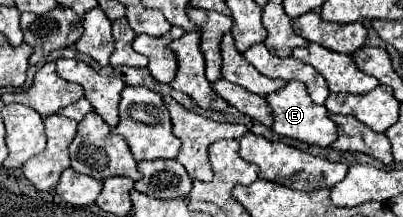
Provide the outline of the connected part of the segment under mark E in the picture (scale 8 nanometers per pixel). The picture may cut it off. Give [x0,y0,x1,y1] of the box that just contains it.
[265,81,337,147]

